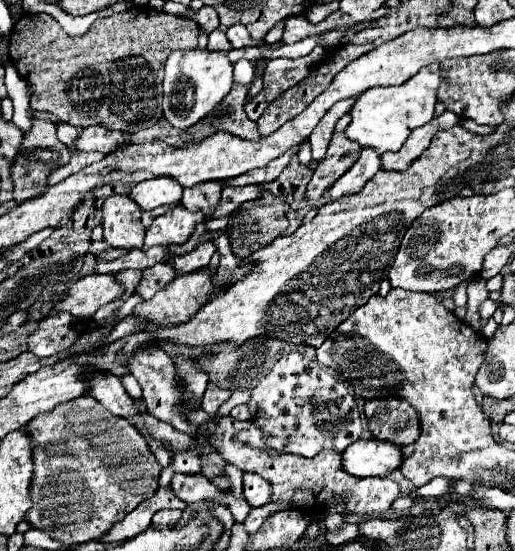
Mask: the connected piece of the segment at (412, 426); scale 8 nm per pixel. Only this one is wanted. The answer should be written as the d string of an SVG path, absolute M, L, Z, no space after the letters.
M368 399L364 413L368 417L368 427L376 439L392 441L396 445L410 445L418 439L418 413L414 407L410 407L410 403L406 403L406 399Z

